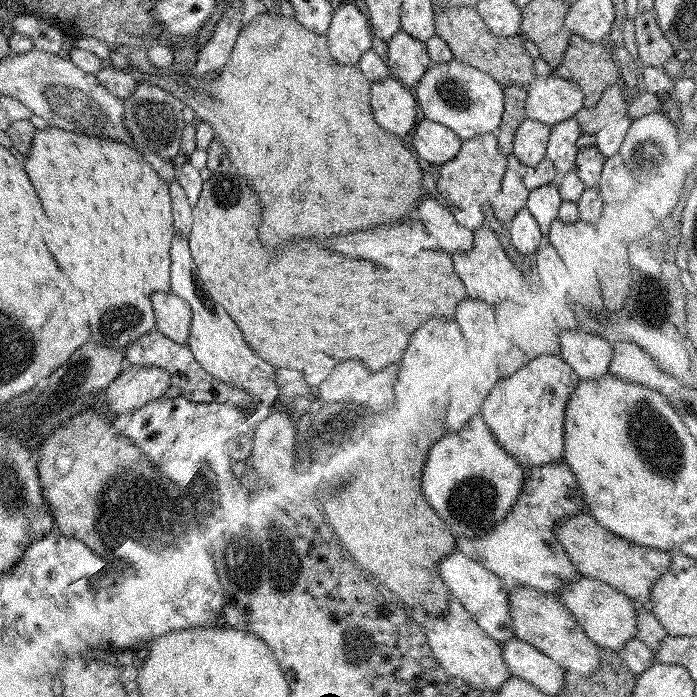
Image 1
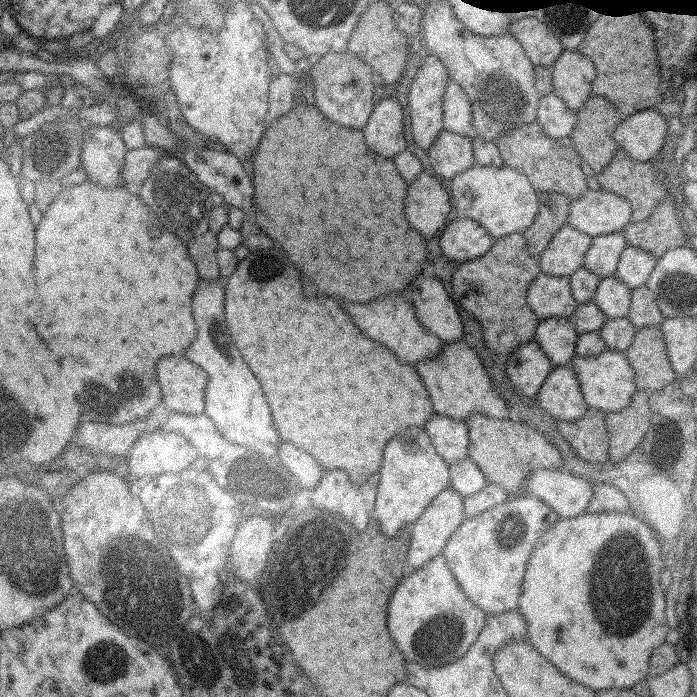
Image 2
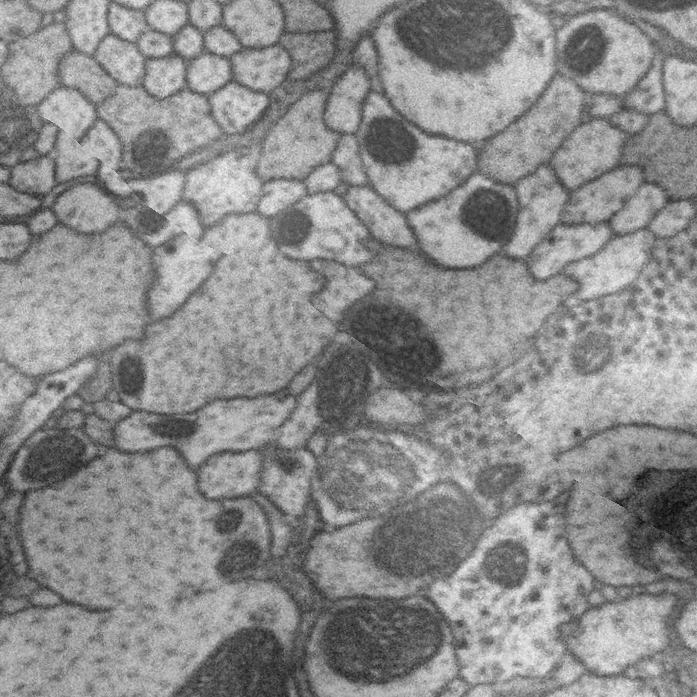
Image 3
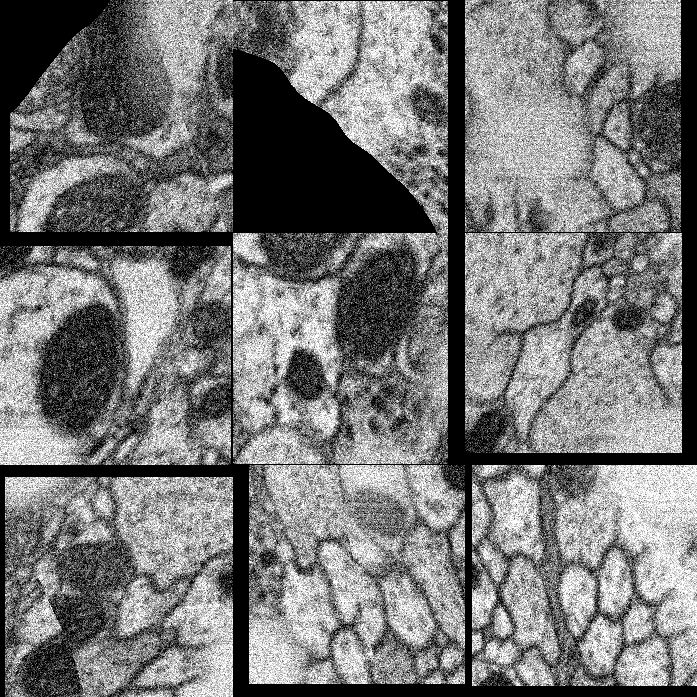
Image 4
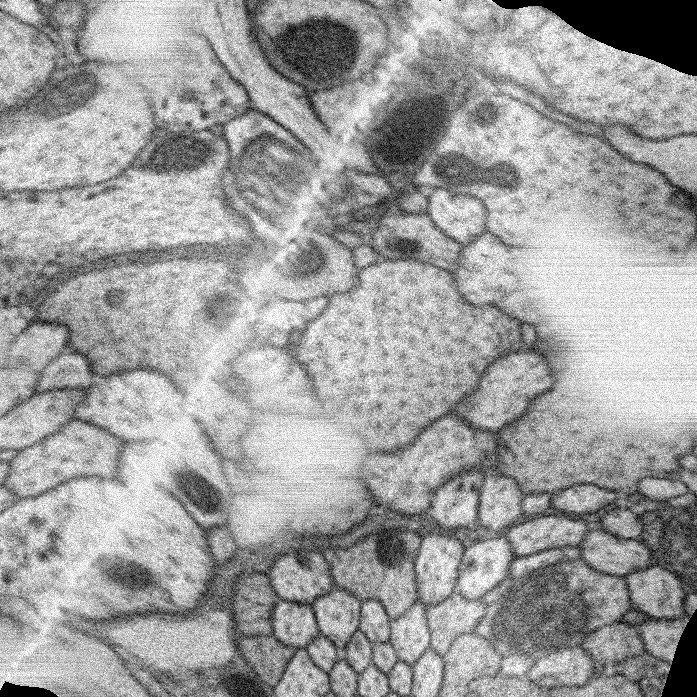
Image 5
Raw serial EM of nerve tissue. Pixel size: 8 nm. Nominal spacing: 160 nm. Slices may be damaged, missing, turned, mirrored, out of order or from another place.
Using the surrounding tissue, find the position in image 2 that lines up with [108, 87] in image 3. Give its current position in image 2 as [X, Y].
[530, 242]

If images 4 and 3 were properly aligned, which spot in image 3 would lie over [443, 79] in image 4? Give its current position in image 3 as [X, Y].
[551, 361]

